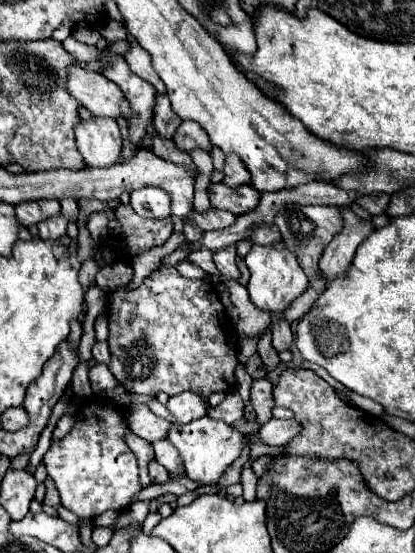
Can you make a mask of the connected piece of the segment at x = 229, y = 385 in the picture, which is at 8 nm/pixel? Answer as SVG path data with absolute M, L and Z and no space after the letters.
M159 266L137 290L119 288L107 294L107 318L109 318L109 350L111 350L111 374L119 380L119 384L131 394L147 394L155 396L165 392L169 396L181 392L195 392L205 400L213 392L229 392L235 390L235 368L239 336L235 326L229 322L225 306L219 300L217 290L205 280L189 280L183 278L173 266Z

